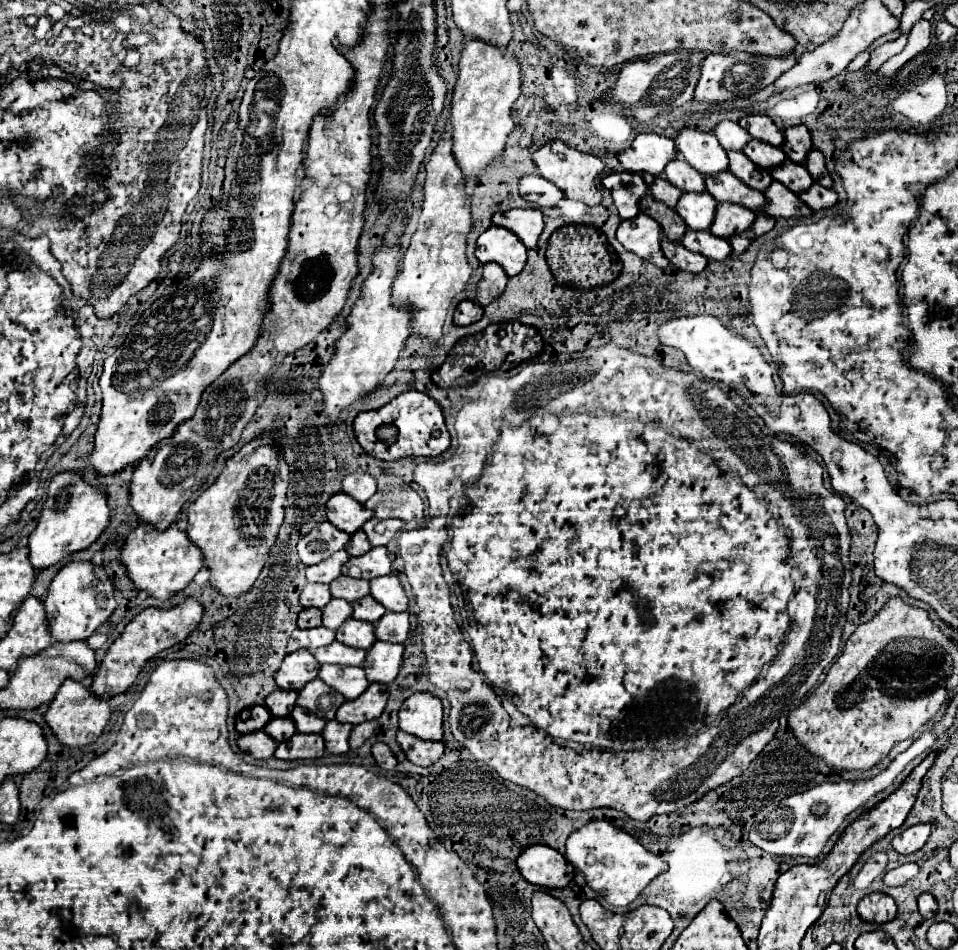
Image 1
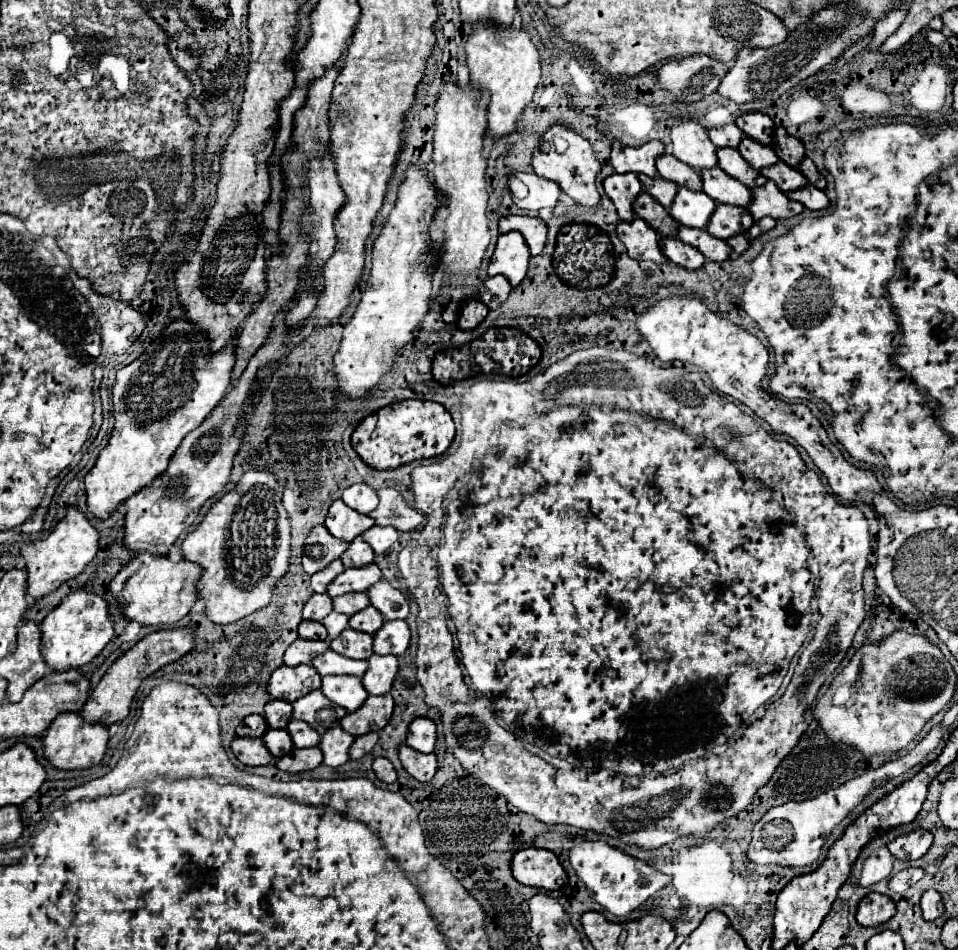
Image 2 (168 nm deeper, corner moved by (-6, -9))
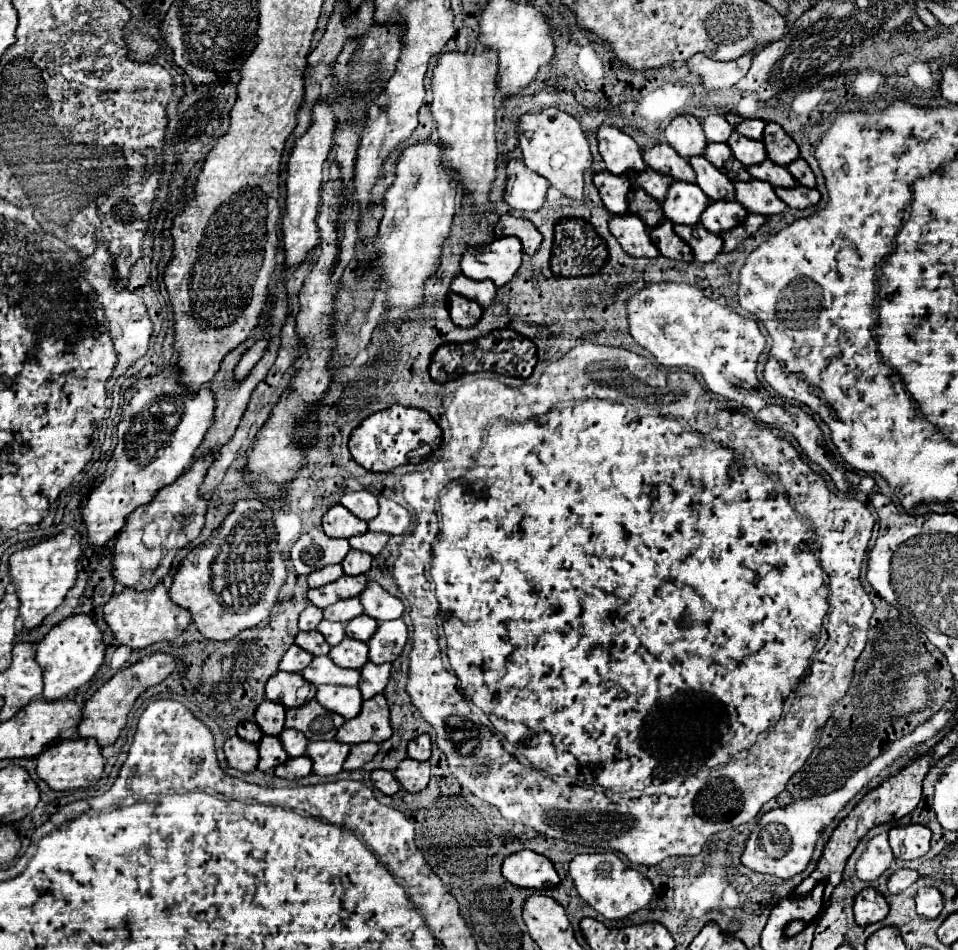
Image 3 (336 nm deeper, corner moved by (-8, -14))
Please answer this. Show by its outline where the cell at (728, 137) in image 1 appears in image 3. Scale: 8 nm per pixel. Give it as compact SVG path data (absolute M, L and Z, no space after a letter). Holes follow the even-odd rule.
M706 115L702 119L702 129L704 129L708 141L718 141L718 143L726 141L728 135L732 133L730 123L722 115Z

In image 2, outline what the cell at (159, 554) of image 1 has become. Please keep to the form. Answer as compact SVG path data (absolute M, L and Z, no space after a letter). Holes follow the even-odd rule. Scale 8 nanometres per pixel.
M140 552L138 560L140 560L140 564L136 570L132 566L132 564L136 564L136 560L128 562L110 582L110 592L120 602L124 616L128 616L130 620L138 620L140 624L174 624L174 622L178 622L182 616L186 616L190 612L190 608L198 600L196 584L198 584L198 578L202 576L202 568L190 560L172 562L172 560L168 560L168 556L154 556L152 552Z

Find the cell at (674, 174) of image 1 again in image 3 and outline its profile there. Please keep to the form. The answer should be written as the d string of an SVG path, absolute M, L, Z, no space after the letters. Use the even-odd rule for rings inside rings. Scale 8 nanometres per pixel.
M656 143L652 147L644 149L644 161L654 171L660 171L664 175L672 175L680 181L696 181L696 175L688 163L688 159L680 157L668 143Z

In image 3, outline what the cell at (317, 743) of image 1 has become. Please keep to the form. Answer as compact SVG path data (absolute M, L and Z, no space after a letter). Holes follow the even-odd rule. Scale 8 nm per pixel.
M306 755L288 759L274 769L274 773L282 779L300 779L300 777L306 777L310 771L312 771L312 761Z

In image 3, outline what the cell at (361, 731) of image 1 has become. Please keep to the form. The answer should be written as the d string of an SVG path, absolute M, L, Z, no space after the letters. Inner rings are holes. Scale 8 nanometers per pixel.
M358 743L350 749L350 755L344 761L344 769L360 769L378 753L378 743Z

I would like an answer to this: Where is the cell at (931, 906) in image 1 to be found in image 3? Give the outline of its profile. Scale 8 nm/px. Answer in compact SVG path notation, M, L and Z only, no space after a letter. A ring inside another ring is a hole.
M920 887L916 893L916 911L926 919L936 919L942 911L942 895L936 887Z

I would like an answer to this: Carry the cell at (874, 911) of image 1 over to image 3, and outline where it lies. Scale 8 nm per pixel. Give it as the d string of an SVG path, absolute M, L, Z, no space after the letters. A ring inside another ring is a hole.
M866 887L854 897L854 917L856 923L868 925L884 919L888 915L886 899L872 887Z

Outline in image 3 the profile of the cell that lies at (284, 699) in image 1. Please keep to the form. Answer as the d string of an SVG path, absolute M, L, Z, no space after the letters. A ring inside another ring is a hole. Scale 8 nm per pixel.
M266 699L256 709L256 723L266 735L276 737L284 729L284 715L286 715L286 709L280 707L280 703L272 703Z

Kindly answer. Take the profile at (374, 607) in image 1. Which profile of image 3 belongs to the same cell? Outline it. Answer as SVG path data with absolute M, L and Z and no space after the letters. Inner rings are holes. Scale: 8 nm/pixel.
M358 615L356 619L352 619L352 621L346 623L346 637L358 639L358 641L366 643L374 635L376 627L378 627L376 619L372 619L368 615Z

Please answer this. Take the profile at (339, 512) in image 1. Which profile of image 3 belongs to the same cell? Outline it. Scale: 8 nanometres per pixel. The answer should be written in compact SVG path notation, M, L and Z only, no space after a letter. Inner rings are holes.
M334 505L324 513L322 529L330 537L354 537L354 535L362 535L362 533L368 531L366 521L358 519L356 515L352 515L342 505Z

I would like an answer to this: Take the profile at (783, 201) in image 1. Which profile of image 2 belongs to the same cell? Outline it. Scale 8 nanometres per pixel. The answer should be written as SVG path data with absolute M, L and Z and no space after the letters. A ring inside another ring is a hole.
M770 180L766 182L766 186L760 186L752 194L754 194L754 202L748 206L748 210L750 214L754 214L756 220L764 216L780 220L780 218L792 218L804 212L804 206L800 202L786 198L786 194L778 190L778 186L774 186L774 182Z

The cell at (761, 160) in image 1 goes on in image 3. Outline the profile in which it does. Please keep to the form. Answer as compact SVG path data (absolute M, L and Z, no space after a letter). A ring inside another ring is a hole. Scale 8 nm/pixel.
M732 133L730 137L728 137L728 147L732 149L732 153L734 153L734 157L742 163L742 165L746 165L746 167L750 167L752 163L762 163L764 159L766 159L766 151L764 151L764 143L762 141L754 141L754 139L748 139L748 137L744 137L744 135L740 135L740 133Z

